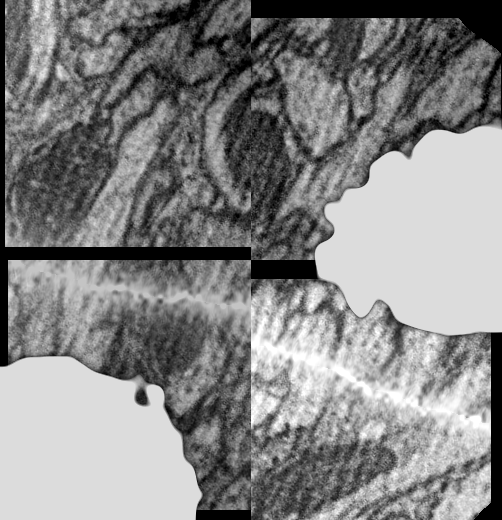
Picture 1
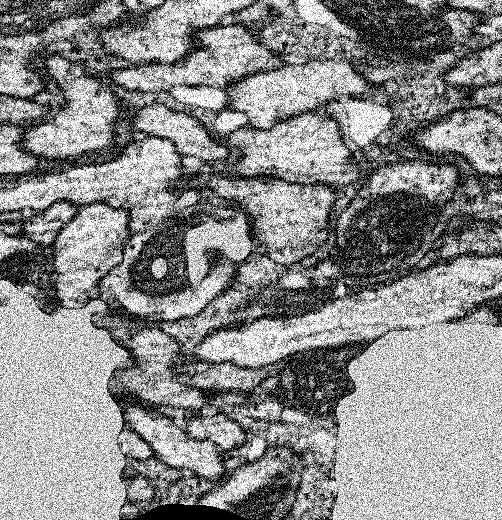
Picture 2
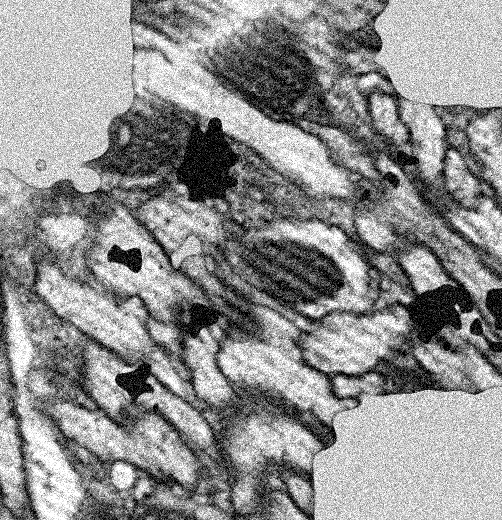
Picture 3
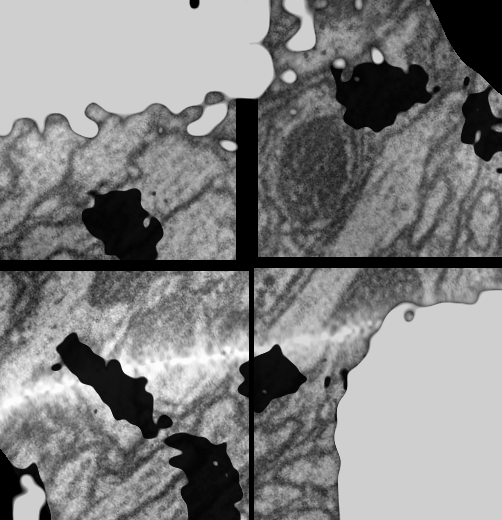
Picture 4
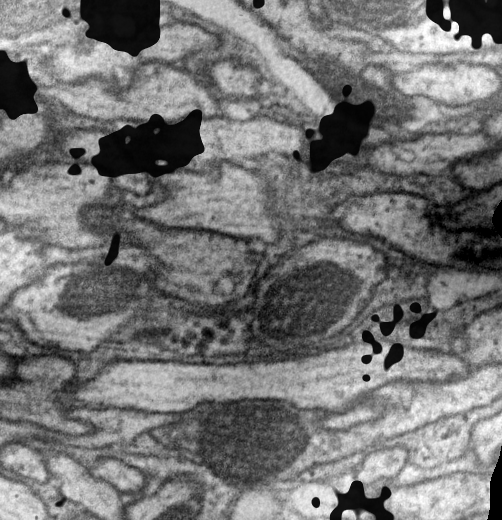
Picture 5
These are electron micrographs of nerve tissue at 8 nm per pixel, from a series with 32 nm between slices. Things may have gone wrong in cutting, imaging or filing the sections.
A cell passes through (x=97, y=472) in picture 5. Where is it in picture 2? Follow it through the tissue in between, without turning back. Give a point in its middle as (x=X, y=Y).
(x=228, y=434)

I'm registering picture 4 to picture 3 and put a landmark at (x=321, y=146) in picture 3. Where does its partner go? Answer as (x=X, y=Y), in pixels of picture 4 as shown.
(x=314, y=361)

